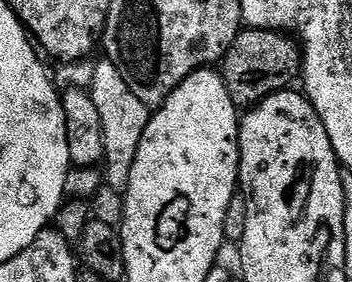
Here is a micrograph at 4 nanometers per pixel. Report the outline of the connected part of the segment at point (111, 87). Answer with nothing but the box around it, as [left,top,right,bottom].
[88,60,152,191]

